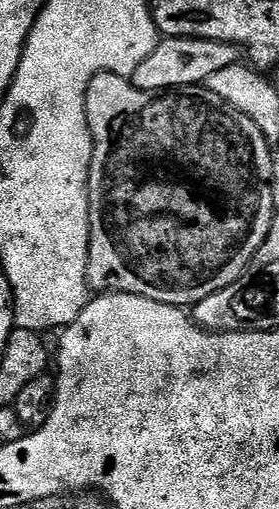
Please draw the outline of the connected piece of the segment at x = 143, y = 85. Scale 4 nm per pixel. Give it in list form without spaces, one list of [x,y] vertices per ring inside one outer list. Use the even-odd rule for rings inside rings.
[[[166,38],[158,41],[155,52],[135,68],[131,81],[140,90],[176,90],[178,86],[199,86],[208,83],[212,74],[222,68],[238,65],[238,47],[232,42],[212,42],[206,38]]]

